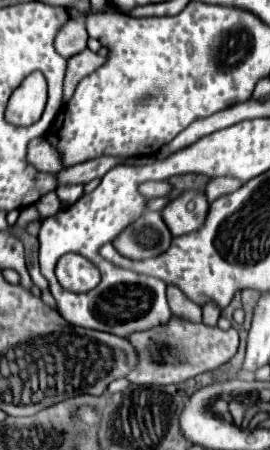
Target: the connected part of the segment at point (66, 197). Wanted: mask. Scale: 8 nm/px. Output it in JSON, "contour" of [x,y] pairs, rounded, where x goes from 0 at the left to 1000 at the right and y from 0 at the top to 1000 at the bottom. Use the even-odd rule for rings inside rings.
{"contour":[[[252,411],[252,416],[215,416],[215,420],[207,420],[207,433],[215,433],[222,447],[244,451],[244,456],[281,451],[281,447],[304,438],[304,429],[311,429],[304,411]]]}

